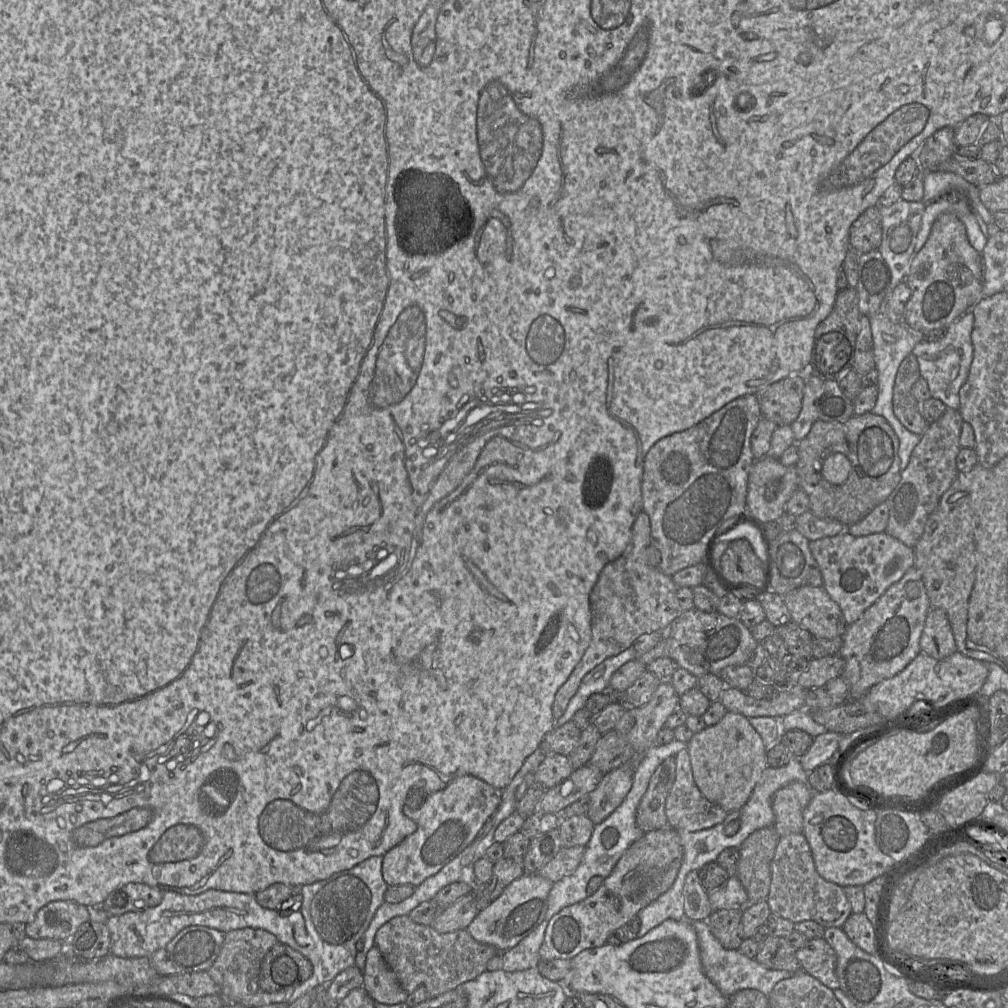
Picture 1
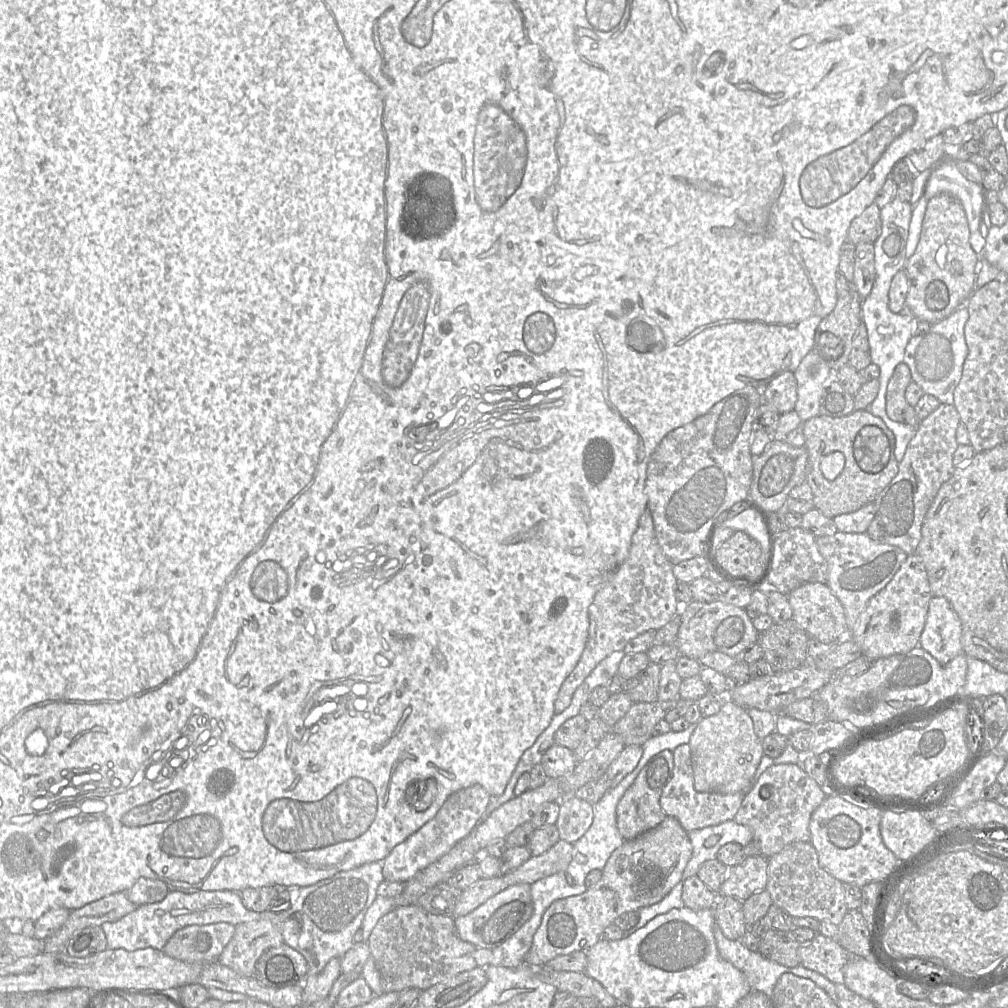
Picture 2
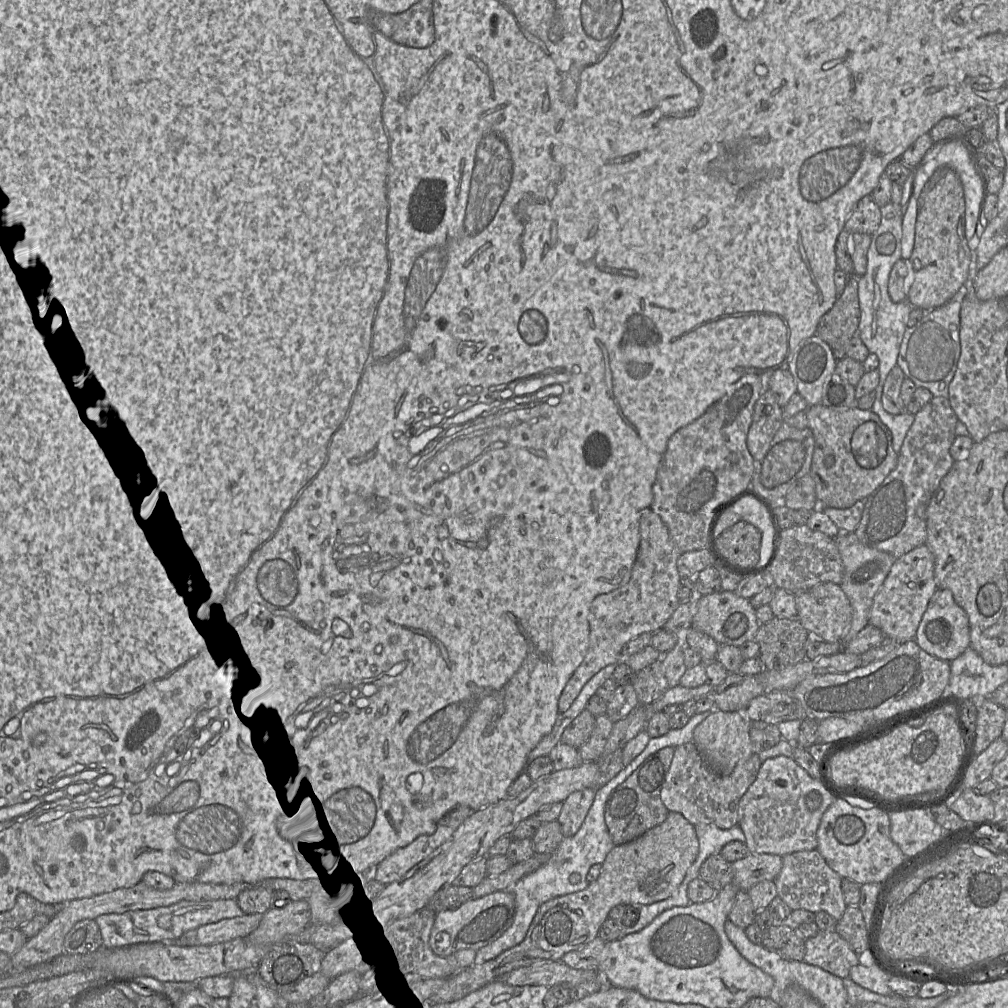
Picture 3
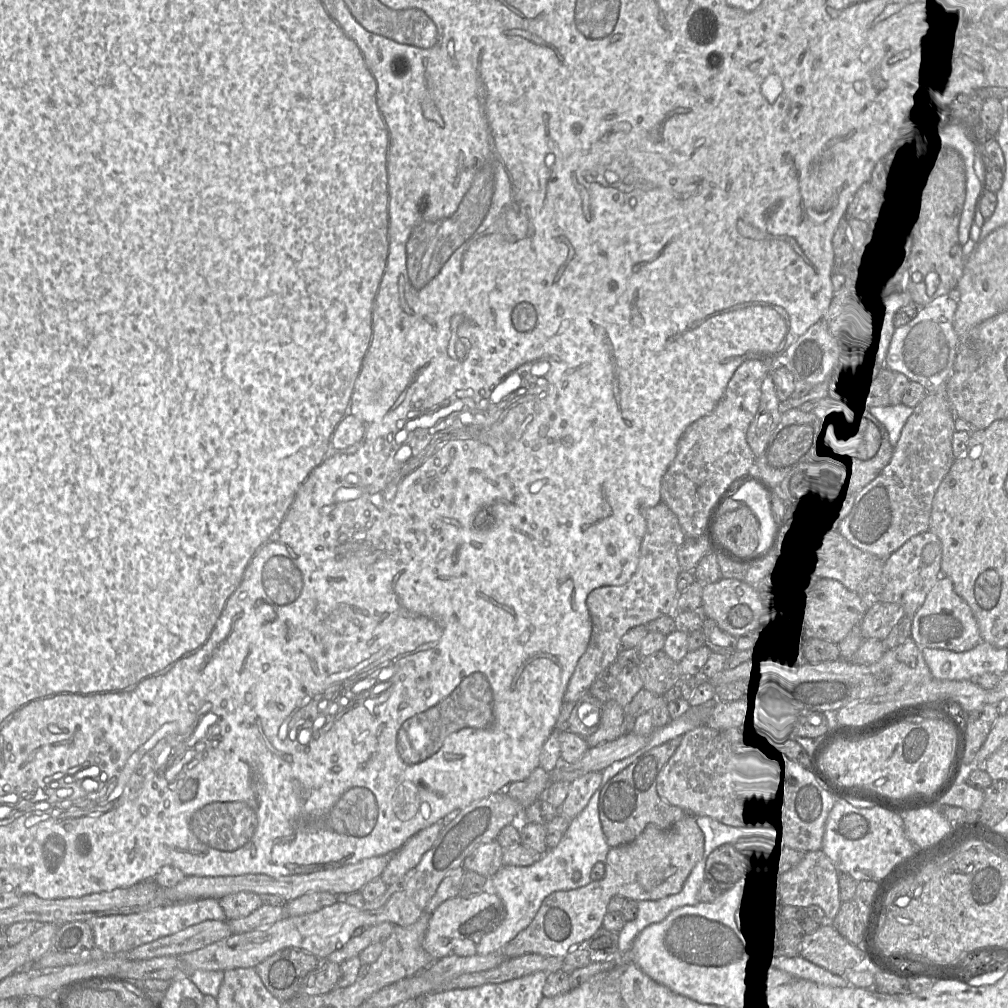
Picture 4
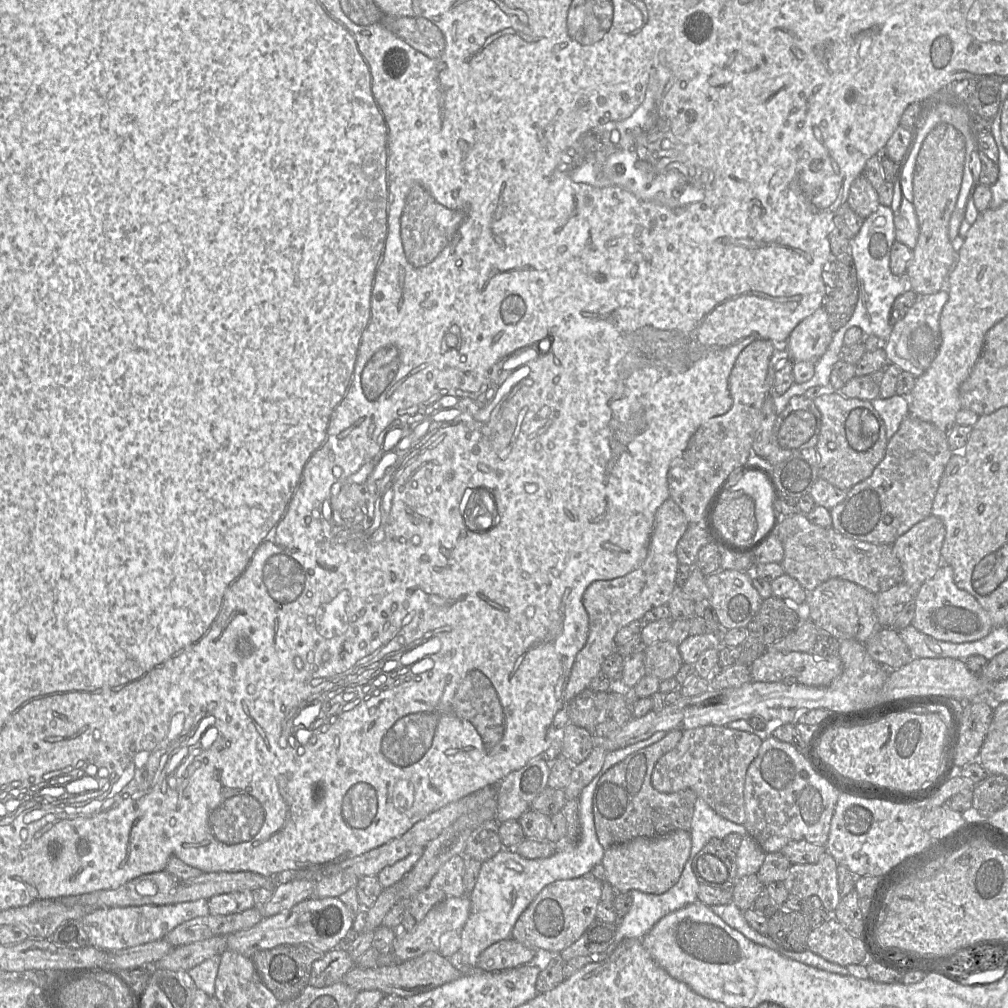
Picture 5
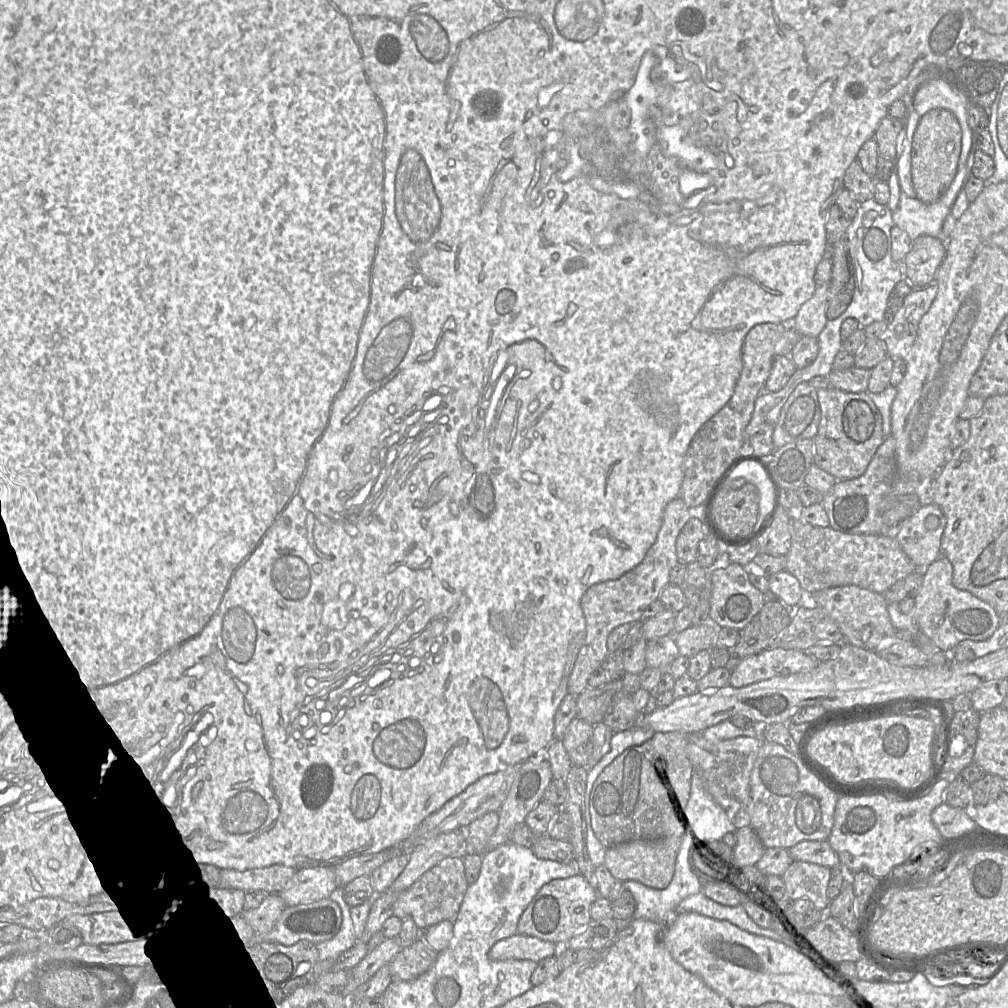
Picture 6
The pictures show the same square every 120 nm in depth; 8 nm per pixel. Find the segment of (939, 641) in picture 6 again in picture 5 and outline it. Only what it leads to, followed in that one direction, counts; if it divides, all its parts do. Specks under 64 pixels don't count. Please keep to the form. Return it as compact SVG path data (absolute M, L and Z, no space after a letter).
M945 563L918 589L911 625L936 640L952 643L971 642L986 637L993 629L987 612L967 591L957 587L953 568Z

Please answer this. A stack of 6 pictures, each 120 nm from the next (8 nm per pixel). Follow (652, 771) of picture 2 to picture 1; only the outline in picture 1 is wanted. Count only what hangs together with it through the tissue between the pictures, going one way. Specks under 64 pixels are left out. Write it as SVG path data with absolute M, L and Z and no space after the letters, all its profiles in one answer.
M673 756L666 758L653 772L636 812L636 823L645 833L668 826L665 803L675 775Z

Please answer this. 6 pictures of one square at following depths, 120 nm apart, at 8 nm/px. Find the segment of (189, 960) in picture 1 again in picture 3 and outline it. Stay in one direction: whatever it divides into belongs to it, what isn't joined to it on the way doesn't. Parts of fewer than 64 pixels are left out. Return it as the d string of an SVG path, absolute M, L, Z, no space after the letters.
M243 914L222 919L216 923L200 926L183 933L174 943L181 947L213 945L246 938L259 925L263 914Z

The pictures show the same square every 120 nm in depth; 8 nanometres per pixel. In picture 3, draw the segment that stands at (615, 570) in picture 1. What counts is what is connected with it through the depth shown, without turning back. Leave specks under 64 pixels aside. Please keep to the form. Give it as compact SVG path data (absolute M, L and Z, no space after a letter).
M650 507L641 511L640 517L640 544L634 562L630 580L611 592L596 596L590 604L589 620L589 646L584 659L567 681L558 701L559 713L566 711L579 695L584 685L602 668L617 664L622 660L622 647L631 639L642 633L653 633L665 625L680 604L678 597L680 574L677 560L681 553L671 539L668 527Z

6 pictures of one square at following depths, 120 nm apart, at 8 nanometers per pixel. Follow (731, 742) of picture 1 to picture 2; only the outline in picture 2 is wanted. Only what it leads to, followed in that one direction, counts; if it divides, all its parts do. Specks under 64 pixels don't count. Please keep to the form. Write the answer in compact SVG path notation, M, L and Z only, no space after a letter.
M723 699L720 711L702 718L692 733L689 746L698 792L733 794L747 792L754 784L753 777L763 757L762 741L757 737L747 709Z

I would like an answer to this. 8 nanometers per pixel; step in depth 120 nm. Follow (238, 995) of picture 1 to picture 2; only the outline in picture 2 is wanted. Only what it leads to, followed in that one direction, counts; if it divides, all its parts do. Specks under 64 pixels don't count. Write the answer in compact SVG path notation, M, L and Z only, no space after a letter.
M269 920L249 921L236 926L235 933L225 946L217 961L233 969L242 976L252 976L259 957L268 949L279 947L284 943L280 930Z

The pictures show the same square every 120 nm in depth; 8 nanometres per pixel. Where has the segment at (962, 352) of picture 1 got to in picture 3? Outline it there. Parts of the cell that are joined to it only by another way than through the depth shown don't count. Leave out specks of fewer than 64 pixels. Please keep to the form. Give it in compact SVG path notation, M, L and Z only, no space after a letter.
M950 300L944 305L924 311L923 317L912 327L907 327L899 349L897 365L905 377L917 387L926 388L933 397L948 398L949 385L955 375L959 360L960 311L962 303Z

